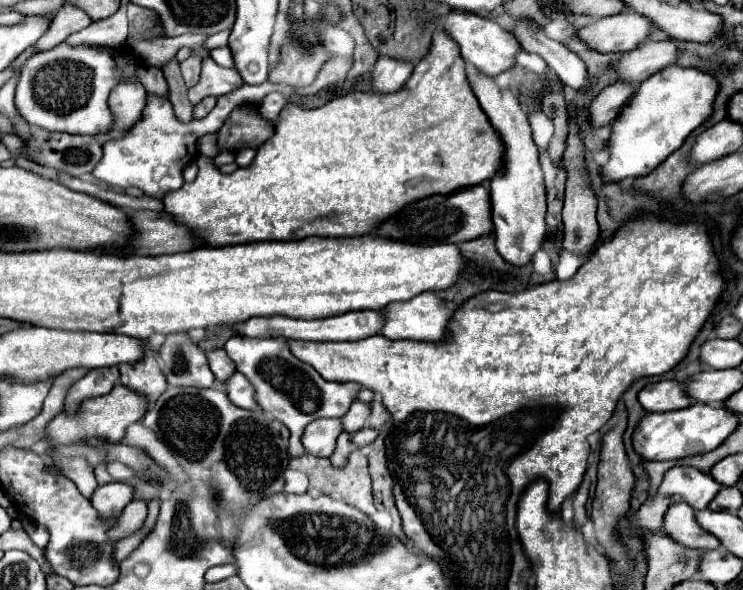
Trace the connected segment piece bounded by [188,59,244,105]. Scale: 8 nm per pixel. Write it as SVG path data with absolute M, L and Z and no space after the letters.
M206 59L202 63L200 83L190 89L188 97L192 105L198 105L206 95L224 95L230 93L232 89L238 89L240 85L244 85L244 79L240 77L238 71L224 69L216 65L212 59Z

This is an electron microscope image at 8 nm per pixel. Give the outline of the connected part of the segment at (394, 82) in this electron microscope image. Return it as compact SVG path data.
M378 57L376 67L372 71L372 91L376 93L394 93L404 87L410 79L414 63L394 61L390 57Z

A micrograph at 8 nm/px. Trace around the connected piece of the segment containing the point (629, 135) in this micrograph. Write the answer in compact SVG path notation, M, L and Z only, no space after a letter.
M668 65L648 77L610 125L610 139L606 145L608 161L600 167L602 181L616 183L628 177L636 179L656 169L660 161L680 149L690 131L710 117L716 89L718 85L712 75L678 65Z

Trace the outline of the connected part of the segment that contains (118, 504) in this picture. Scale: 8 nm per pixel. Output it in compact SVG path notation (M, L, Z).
M108 483L100 485L92 497L92 507L98 511L100 519L112 519L114 515L120 515L124 507L132 501L132 487L126 483Z

